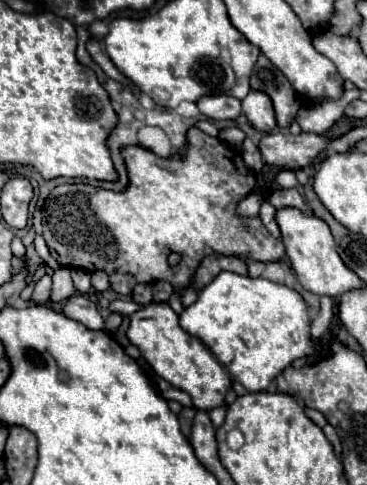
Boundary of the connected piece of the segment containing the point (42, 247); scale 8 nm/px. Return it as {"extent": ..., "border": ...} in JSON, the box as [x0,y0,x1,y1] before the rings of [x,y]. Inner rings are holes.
{"extent":[34,234,60,269],"border":[[[37,234],[34,239],[35,249],[40,258],[47,263],[47,265],[53,269],[60,268],[60,265],[51,257],[49,249],[45,243],[42,235]]]}

